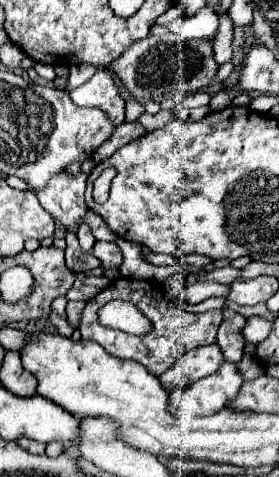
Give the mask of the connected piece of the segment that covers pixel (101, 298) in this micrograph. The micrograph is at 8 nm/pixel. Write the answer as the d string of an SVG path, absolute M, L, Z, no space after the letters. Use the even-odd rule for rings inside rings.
M119 277L115 279L109 287L105 287L97 297L93 297L85 309L83 309L83 319L81 319L81 339L83 341L93 341L99 343L107 353L111 353L117 359L133 359L141 365L145 365L153 375L161 377L167 369L171 369L175 365L175 361L179 359L179 355L199 347L199 345L209 345L215 341L217 329L221 323L221 311L207 311L207 313L189 313L185 315L181 309L177 309L171 301L163 299L163 291L157 283L151 281L137 281L137 279L125 279ZM141 285L151 285L151 295L147 289L143 289ZM113 299L123 299L123 301L131 301L153 325L153 329L147 335L129 335L129 333L121 333L121 331L113 331L107 329L103 325L99 325L97 321L97 311L99 307L103 307L105 303L113 301Z

